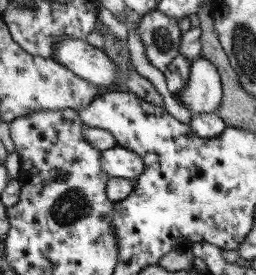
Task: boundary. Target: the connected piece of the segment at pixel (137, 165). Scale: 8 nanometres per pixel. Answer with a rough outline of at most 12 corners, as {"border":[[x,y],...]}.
{"border":[[118,145],[103,150],[106,176],[134,181],[144,169],[138,154]]}

